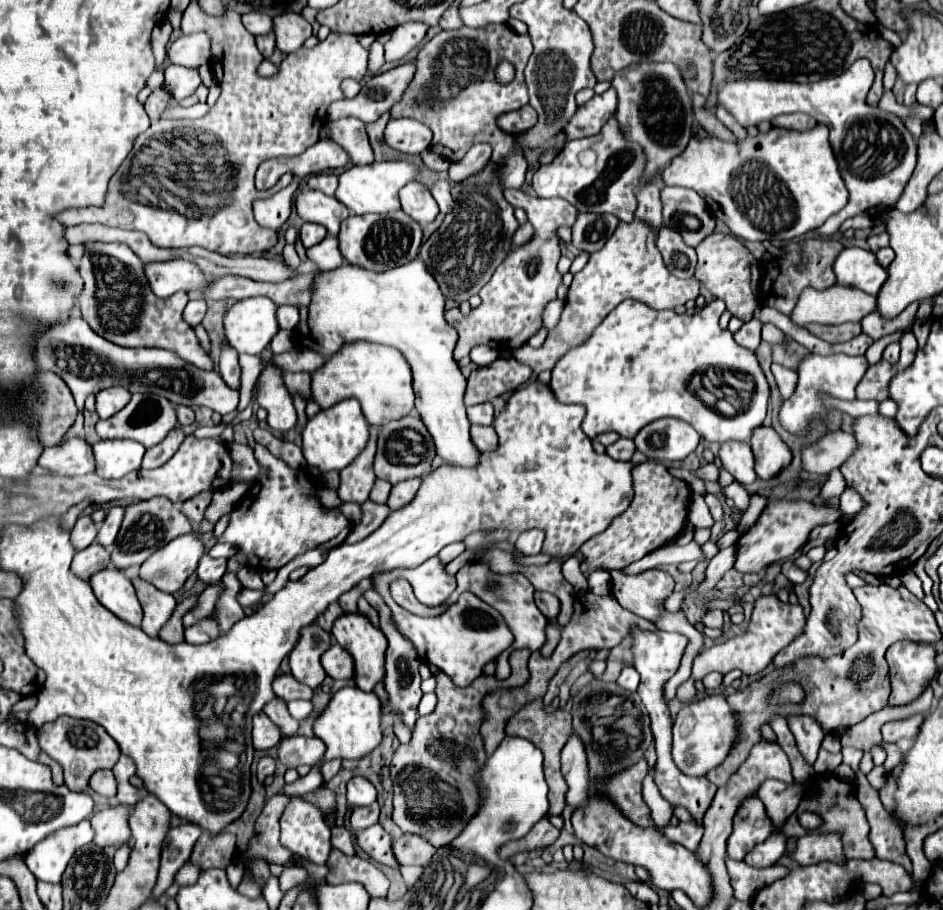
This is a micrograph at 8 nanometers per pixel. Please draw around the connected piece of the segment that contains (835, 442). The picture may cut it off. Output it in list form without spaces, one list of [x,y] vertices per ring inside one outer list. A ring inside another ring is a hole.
[[[830,432],[820,442],[802,450],[804,470],[812,474],[828,474],[834,468],[840,468],[854,452],[858,442],[850,432]]]

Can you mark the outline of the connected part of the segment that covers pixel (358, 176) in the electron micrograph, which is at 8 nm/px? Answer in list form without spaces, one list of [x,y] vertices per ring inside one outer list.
[[[390,160],[390,162],[372,162],[366,166],[352,166],[340,174],[340,184],[336,190],[336,198],[352,212],[352,214],[386,214],[398,210],[398,190],[408,182],[418,178],[418,166],[406,160]]]

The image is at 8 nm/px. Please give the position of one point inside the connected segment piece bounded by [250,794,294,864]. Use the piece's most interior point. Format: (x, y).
(265, 843)

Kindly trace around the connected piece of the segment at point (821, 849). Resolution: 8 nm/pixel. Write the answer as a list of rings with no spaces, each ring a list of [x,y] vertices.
[[[806,834],[806,836],[800,836],[800,838],[796,838],[794,852],[790,852],[788,856],[802,866],[818,864],[822,860],[844,862],[842,842],[838,842],[838,838],[834,838],[834,834],[826,834],[826,836]]]

